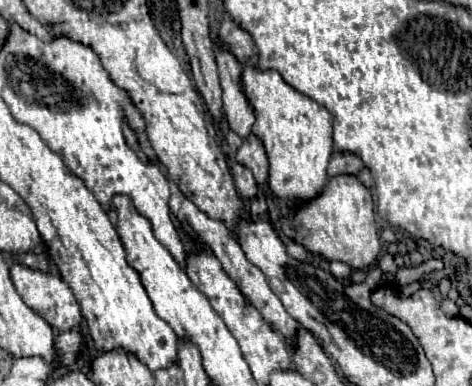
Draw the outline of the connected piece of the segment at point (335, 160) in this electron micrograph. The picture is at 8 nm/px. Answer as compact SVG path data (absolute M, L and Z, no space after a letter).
M334 152L328 164L328 176L338 174L358 174L364 168L362 160L350 152Z

